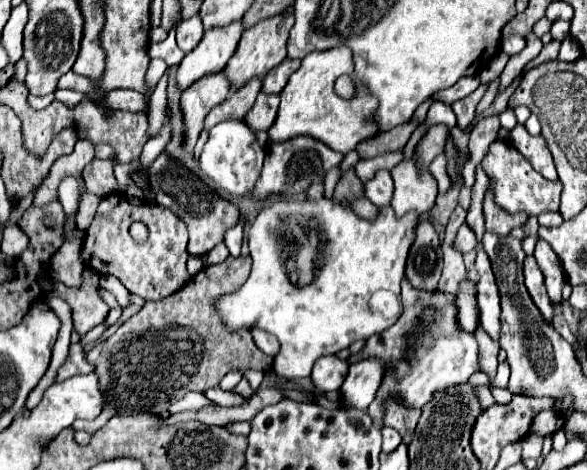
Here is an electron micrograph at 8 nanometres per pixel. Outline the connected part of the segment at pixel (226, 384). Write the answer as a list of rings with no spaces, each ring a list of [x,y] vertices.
[[[229,371],[229,373],[221,379],[219,387],[221,387],[221,389],[225,389],[225,391],[229,391],[229,389],[233,389],[233,387],[241,381],[241,377],[243,377],[243,373],[241,373],[241,371]]]

